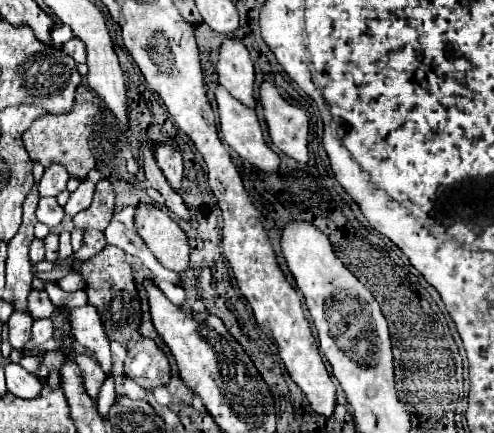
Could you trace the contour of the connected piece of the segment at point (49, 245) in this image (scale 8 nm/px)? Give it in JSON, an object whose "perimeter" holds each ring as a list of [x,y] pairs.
{"perimeter":[[[50,232],[44,238],[44,246],[46,246],[46,260],[54,262],[58,258],[58,234],[56,232]]]}

